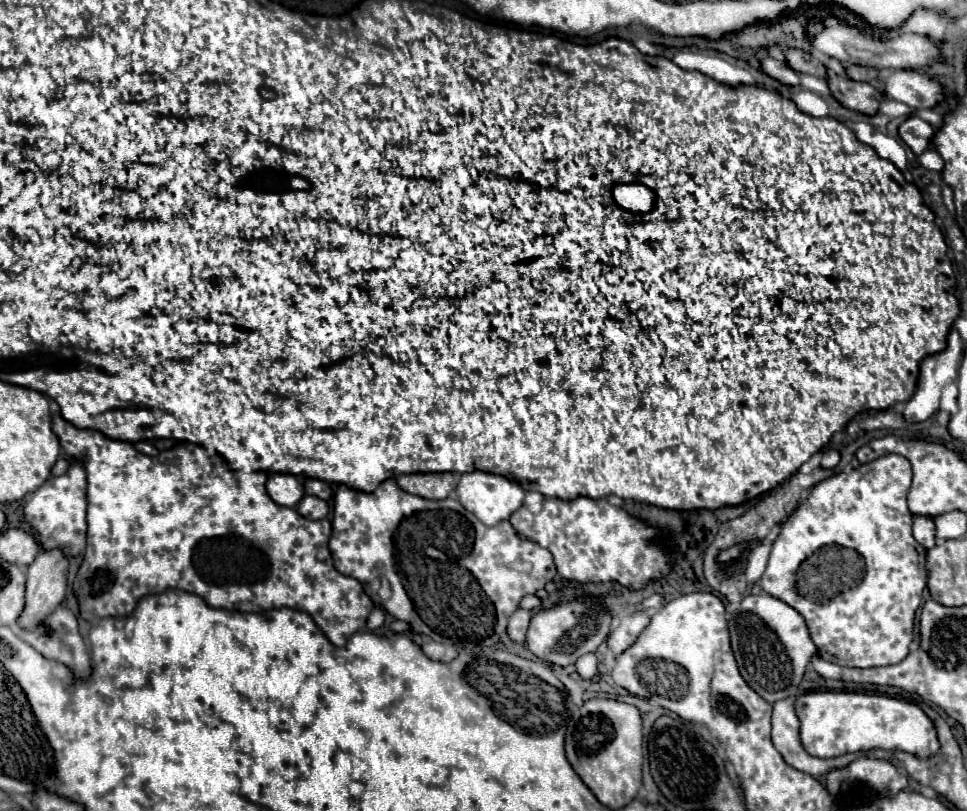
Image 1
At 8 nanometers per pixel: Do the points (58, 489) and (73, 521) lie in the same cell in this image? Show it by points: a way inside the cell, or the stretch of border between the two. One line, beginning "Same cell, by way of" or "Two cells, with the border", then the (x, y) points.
Same cell, by way of (66, 507)

